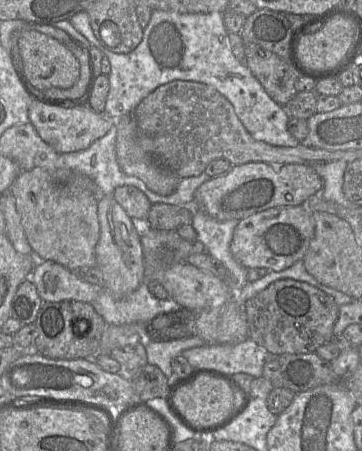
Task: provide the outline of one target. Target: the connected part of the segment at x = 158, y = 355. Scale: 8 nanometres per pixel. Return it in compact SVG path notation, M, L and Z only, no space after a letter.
M189 337L184 339L177 339L163 342L149 342L145 345L145 350L148 363L157 366L167 376L168 382L170 384L173 382L175 378L178 377L178 375L176 375L172 370L171 367L172 360L175 357L181 355L181 353L186 349L194 347L203 347L207 345L221 345L221 344L207 344L207 342L200 337Z

